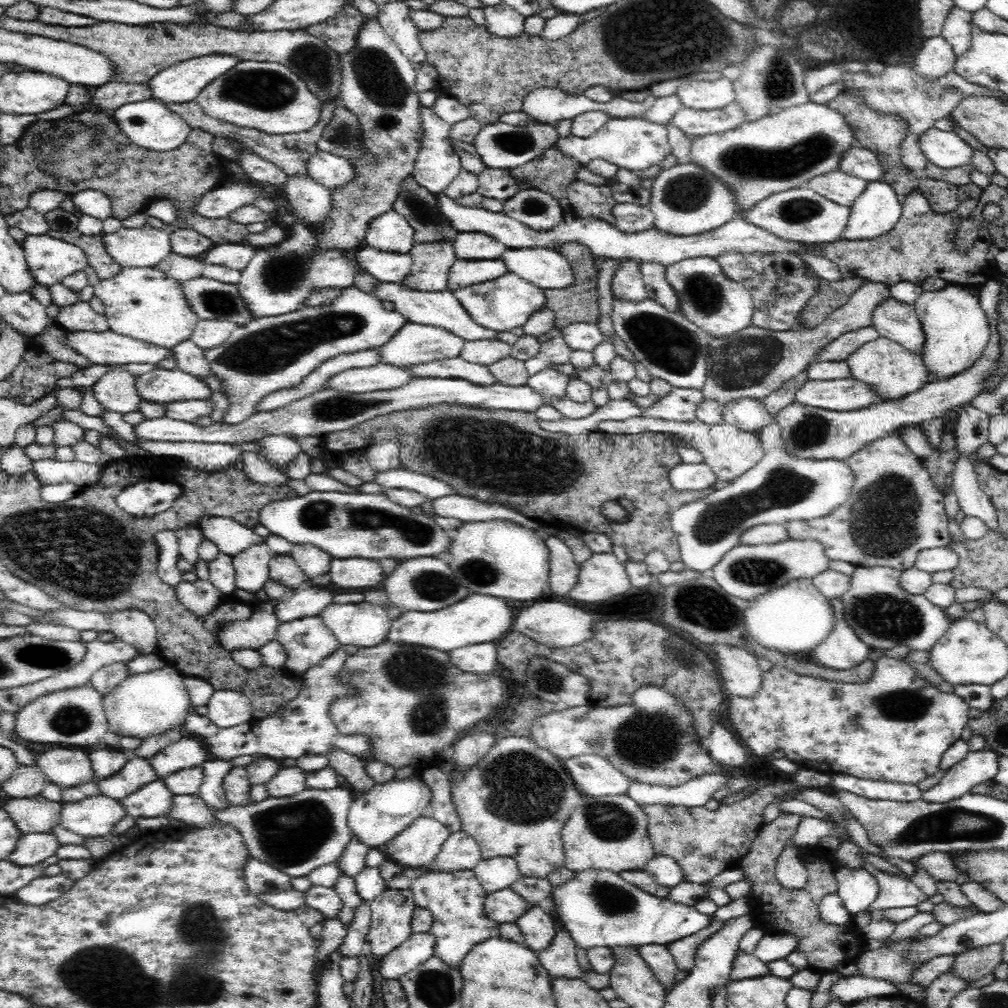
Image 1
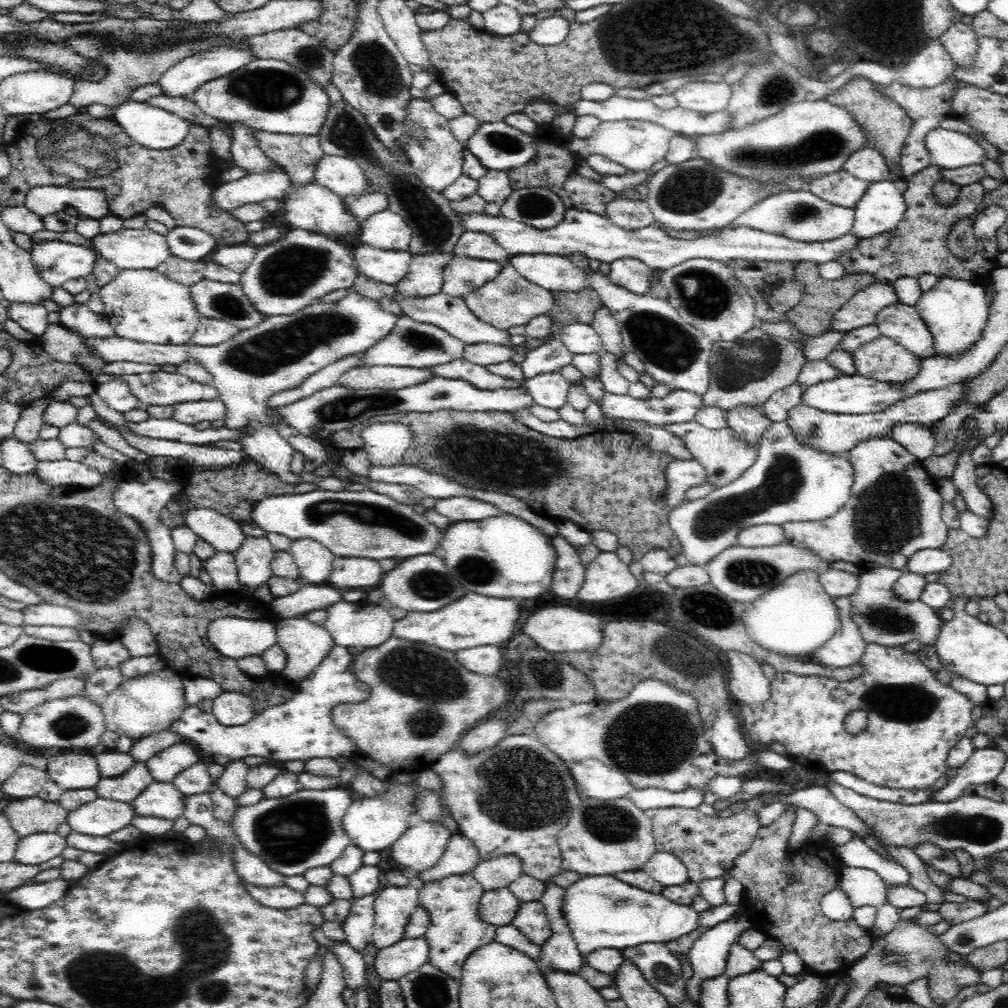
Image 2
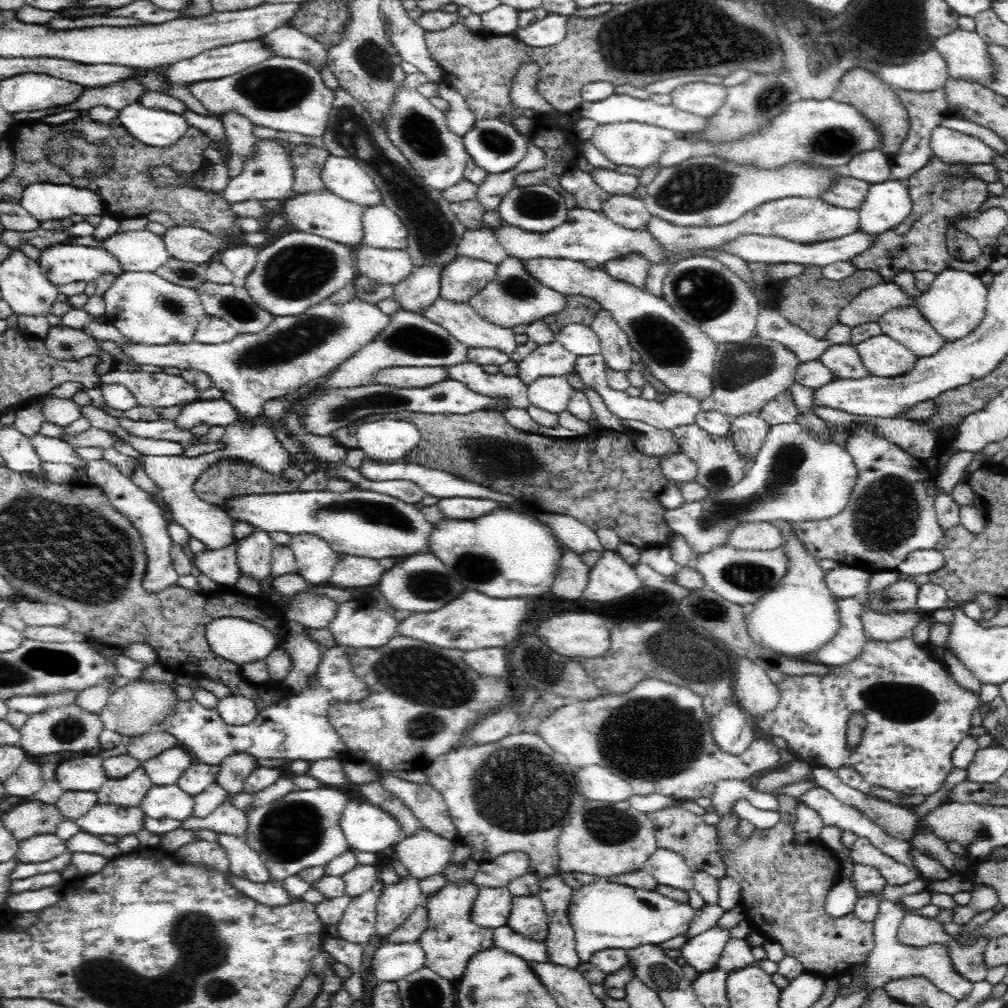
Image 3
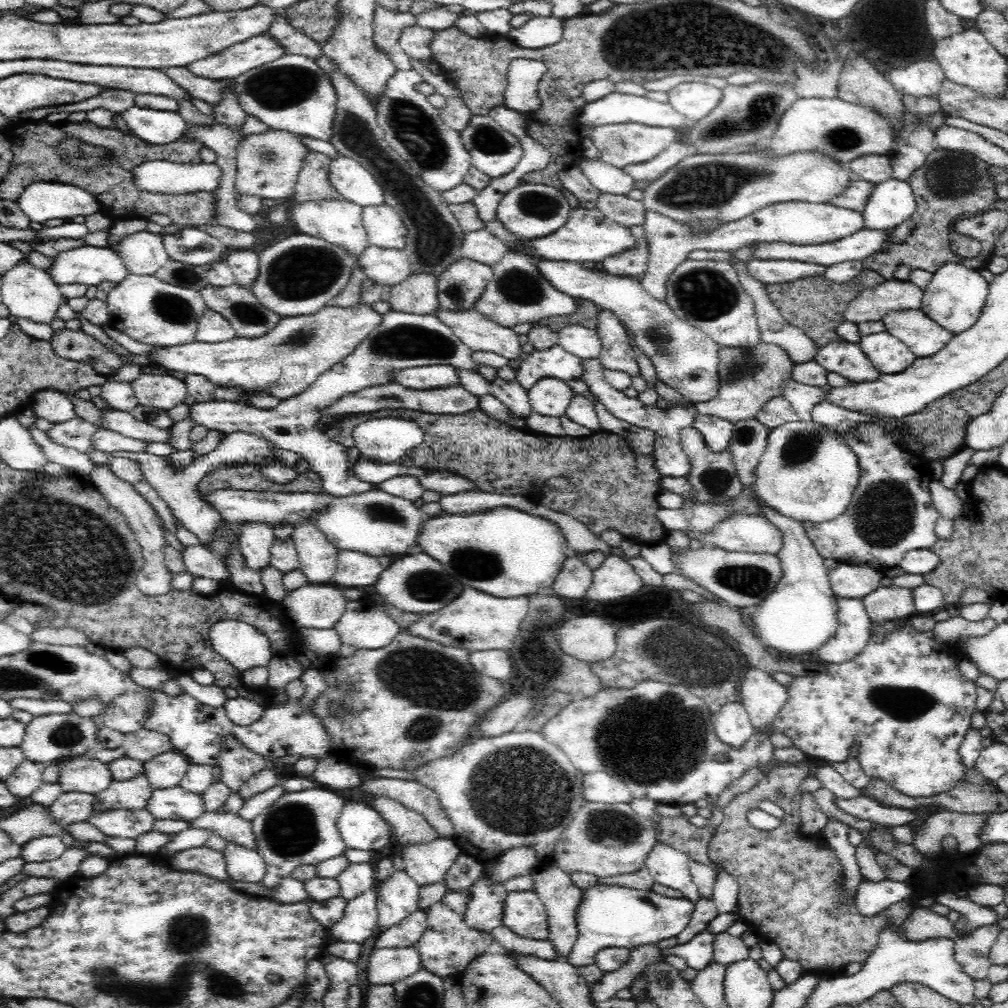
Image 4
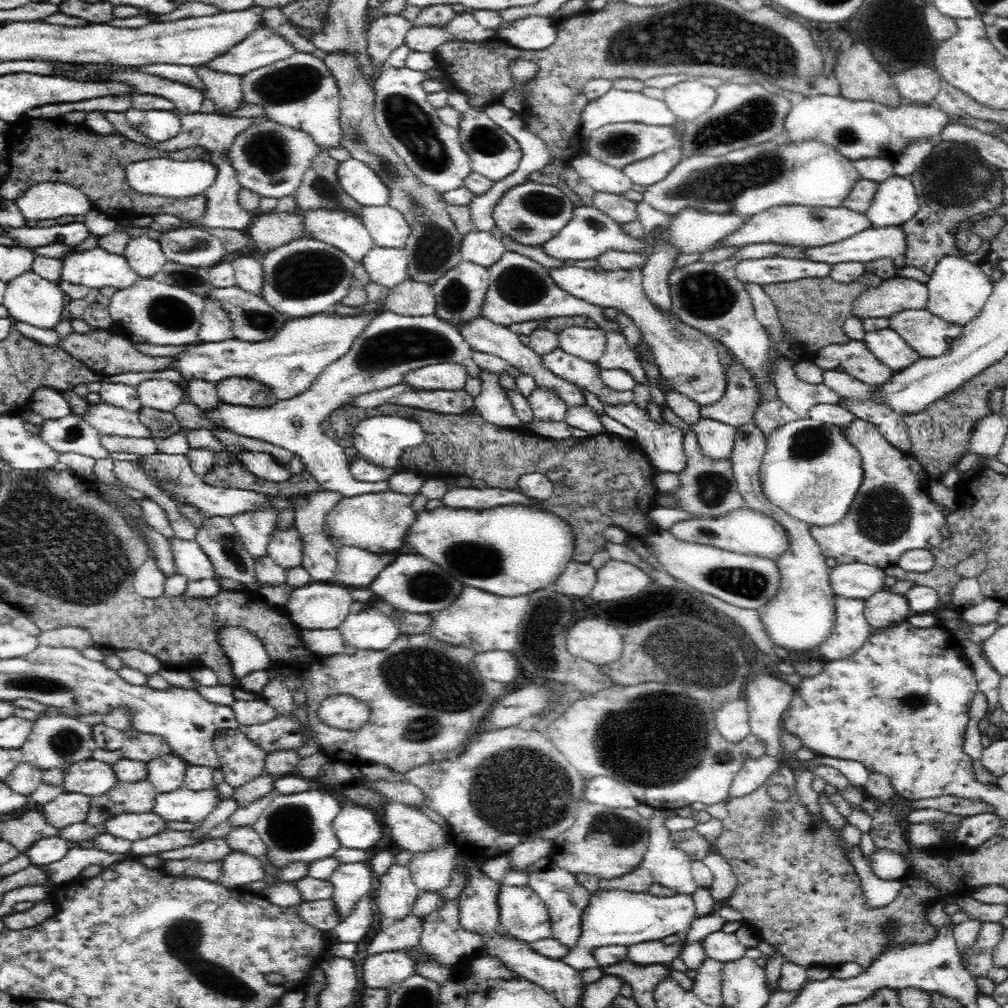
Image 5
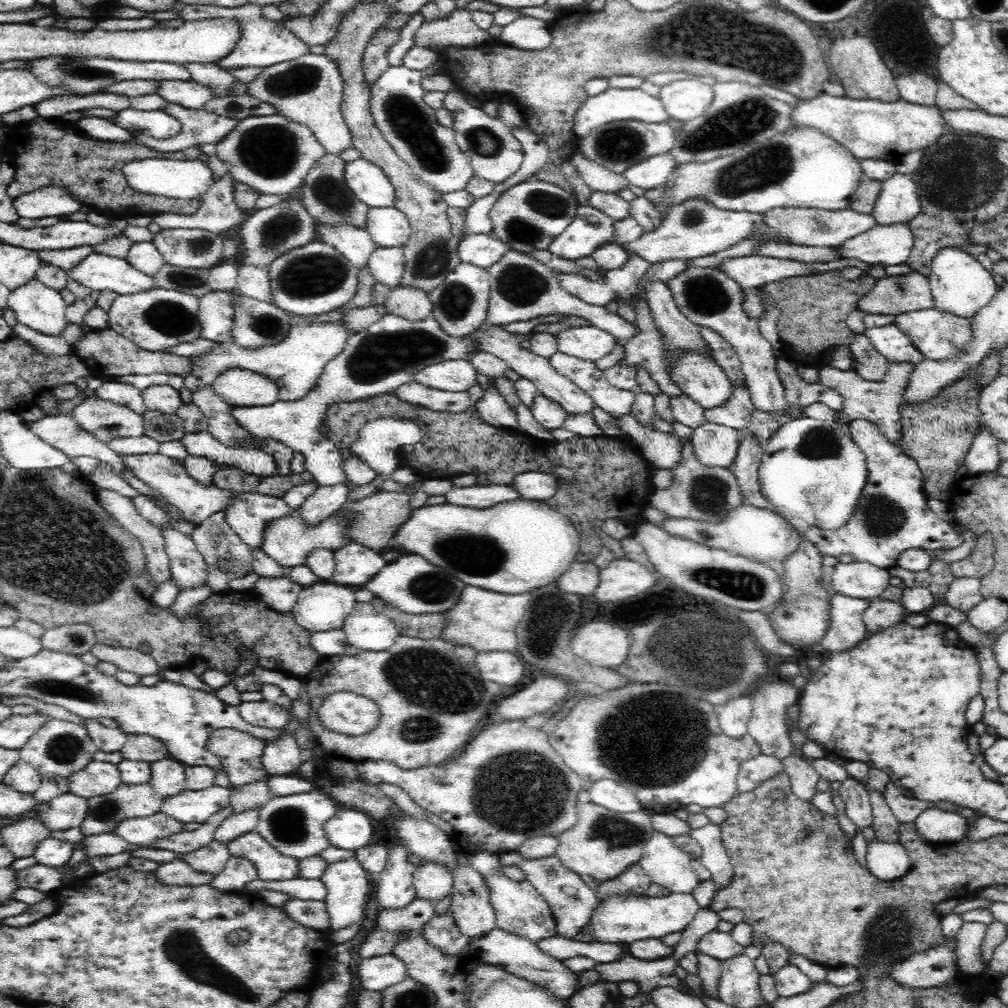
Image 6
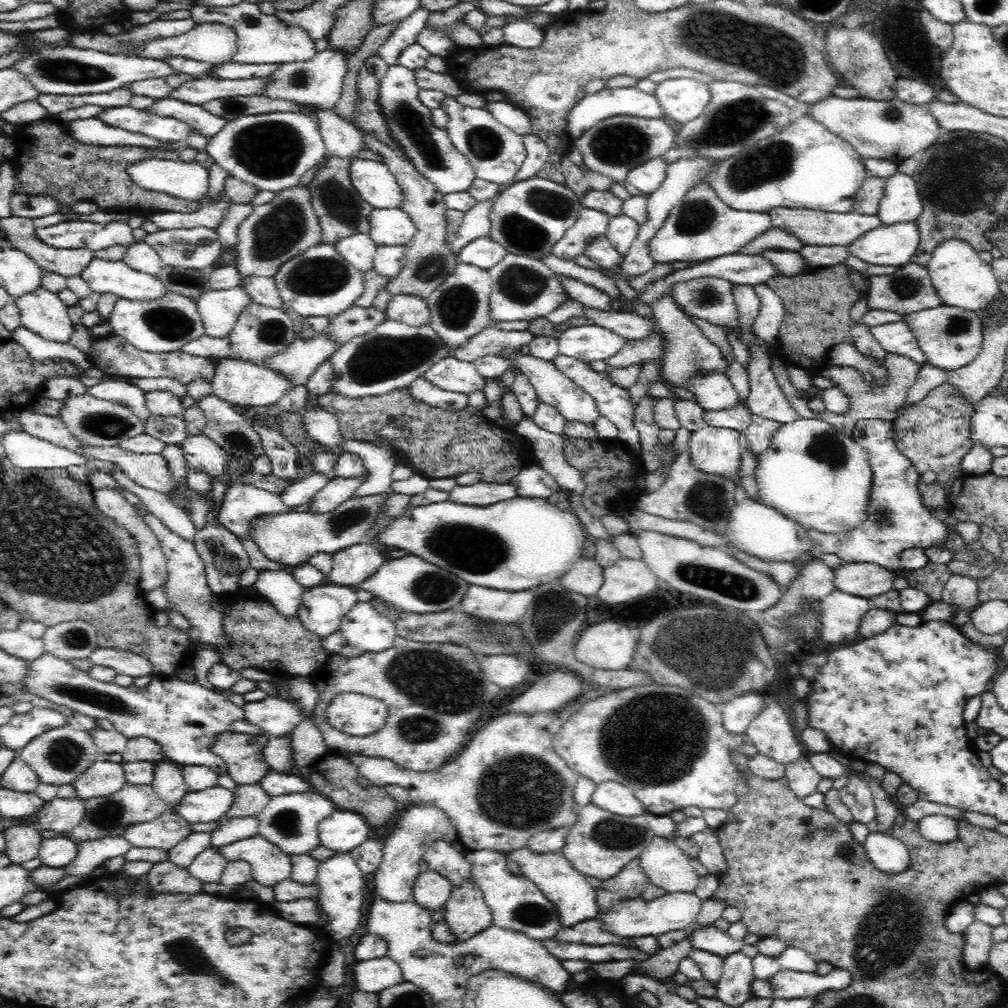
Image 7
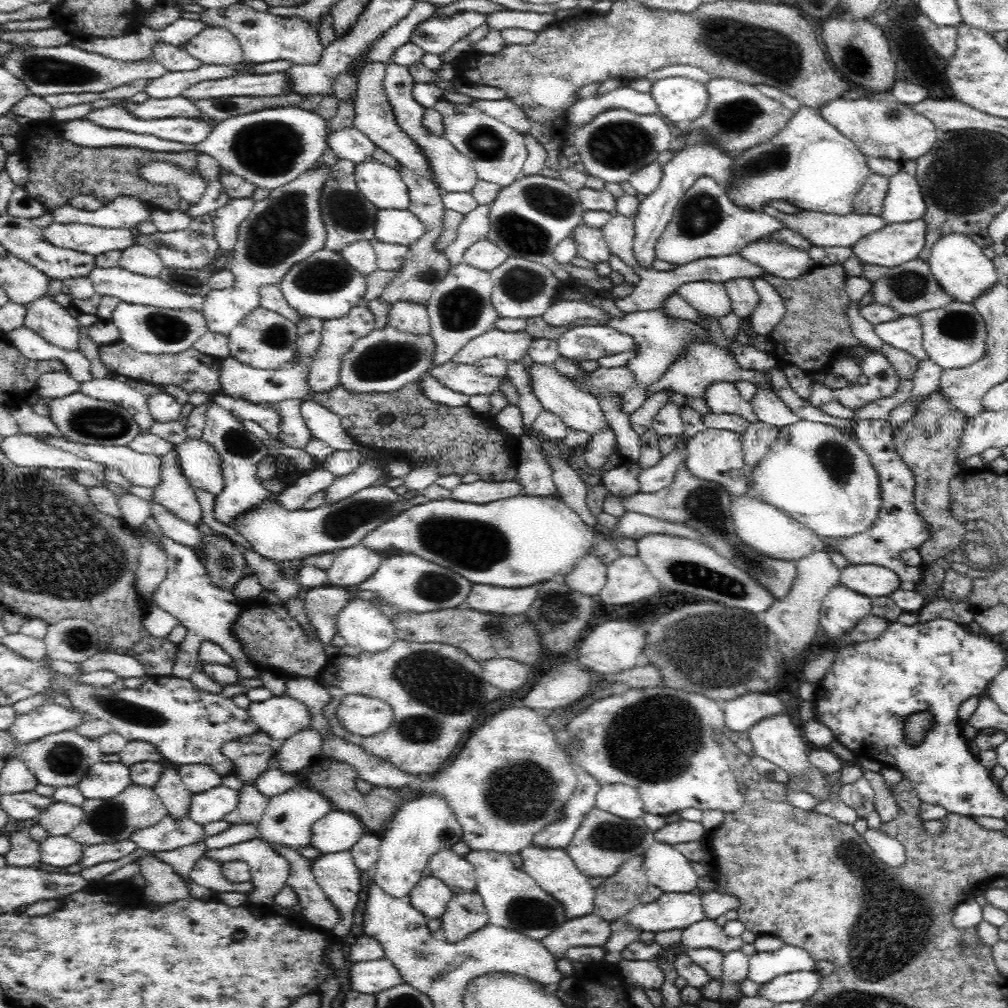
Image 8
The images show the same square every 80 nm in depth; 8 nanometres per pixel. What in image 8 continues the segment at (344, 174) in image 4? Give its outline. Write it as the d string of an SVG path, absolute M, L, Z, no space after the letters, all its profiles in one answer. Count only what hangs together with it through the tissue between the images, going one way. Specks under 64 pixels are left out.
M379 161L362 162L355 165L355 179L359 191L379 210L409 208L409 190L396 169Z

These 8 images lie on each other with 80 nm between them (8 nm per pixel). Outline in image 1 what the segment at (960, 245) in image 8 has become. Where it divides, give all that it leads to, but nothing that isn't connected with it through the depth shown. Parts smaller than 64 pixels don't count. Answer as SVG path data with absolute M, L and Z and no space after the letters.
M946 282L941 289L923 291L916 300L915 313L922 323L925 341L922 360L937 376L954 376L969 369L990 340L990 323L972 286Z

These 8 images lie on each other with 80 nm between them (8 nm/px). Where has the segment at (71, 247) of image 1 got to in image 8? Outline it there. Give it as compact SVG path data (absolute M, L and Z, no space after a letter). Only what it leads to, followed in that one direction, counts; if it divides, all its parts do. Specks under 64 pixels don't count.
M116 265L114 268L100 268L95 266L89 272L90 280L94 285L96 294L102 297L114 297L128 304L139 304L153 306L156 308L168 308L170 310L192 309L203 316L203 306L206 297L202 295L188 295L184 292L176 291L168 284L164 283L160 277L152 278L137 275L136 273L125 271L124 268Z

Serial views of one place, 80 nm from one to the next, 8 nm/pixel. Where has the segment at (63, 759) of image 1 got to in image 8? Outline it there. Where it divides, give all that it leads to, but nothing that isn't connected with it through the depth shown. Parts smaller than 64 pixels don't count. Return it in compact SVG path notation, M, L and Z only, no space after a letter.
M97 762L80 780L77 787L86 799L111 799L132 785L130 767L115 763Z

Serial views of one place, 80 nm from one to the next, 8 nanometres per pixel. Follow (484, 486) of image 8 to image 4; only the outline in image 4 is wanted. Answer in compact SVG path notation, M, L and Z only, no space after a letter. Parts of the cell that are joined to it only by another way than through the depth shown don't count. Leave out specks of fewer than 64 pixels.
M462 492L441 496L439 501L442 510L448 514L470 515L484 510L494 510L498 506L520 508L532 514L532 500L524 496L508 496L508 494L492 494L492 492Z

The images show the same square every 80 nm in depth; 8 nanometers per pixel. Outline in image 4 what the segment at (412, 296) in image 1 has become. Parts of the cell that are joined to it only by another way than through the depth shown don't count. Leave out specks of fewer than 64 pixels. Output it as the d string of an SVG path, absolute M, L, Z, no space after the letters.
M438 308L435 315L473 352L494 353L520 362L528 360L530 352L522 350L523 345L512 328L490 320L475 308L458 312Z

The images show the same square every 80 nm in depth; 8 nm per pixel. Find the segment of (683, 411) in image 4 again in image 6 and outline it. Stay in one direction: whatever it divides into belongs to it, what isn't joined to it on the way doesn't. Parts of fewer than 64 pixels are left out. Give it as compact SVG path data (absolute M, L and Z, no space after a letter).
M632 413L623 419L617 420L621 432L629 434L632 446L641 453L643 458L653 464L656 469L671 468L680 460L682 445L676 437L676 433L667 434L658 429L648 429L638 425L638 421L632 417Z

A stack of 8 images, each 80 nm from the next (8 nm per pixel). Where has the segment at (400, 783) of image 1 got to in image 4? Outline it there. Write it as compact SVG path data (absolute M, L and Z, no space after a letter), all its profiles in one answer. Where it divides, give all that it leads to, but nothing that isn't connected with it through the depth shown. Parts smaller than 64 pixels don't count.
M348 800L338 820L338 832L346 848L375 853L393 840L391 828L370 804Z

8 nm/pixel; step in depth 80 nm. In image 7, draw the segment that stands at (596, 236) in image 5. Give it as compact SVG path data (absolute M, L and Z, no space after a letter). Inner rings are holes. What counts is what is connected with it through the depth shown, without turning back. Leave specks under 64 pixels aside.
M703 179L675 204L663 227L649 242L650 256L656 263L694 262L740 252L756 236L774 227L769 212L748 212L730 208ZM582 207L574 226L553 246L554 255L562 260L572 260L583 254L584 246L592 236L605 234L609 218L605 212Z

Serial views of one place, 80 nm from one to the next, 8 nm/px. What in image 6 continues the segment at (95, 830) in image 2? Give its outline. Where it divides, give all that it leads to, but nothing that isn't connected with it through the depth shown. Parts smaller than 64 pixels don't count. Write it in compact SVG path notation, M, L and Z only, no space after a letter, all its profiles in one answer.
M158 812L151 817L122 820L115 833L128 844L148 847L160 839L167 839L170 835L174 836L182 831L184 831L183 822Z

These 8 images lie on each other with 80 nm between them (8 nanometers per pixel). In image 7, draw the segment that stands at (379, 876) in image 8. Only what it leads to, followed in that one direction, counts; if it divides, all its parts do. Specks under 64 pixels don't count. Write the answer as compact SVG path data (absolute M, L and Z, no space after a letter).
M411 804L397 818L395 829L383 840L382 860L373 873L375 894L388 902L406 902L412 897L412 888L420 872L423 848L436 841L452 844L458 840L455 824L434 804Z

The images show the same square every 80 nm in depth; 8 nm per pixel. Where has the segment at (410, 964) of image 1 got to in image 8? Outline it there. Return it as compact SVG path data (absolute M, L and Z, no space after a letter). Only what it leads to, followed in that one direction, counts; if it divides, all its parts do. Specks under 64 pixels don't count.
M384 958L353 964L350 968L350 984L355 992L375 996L403 984L403 979L394 964Z

